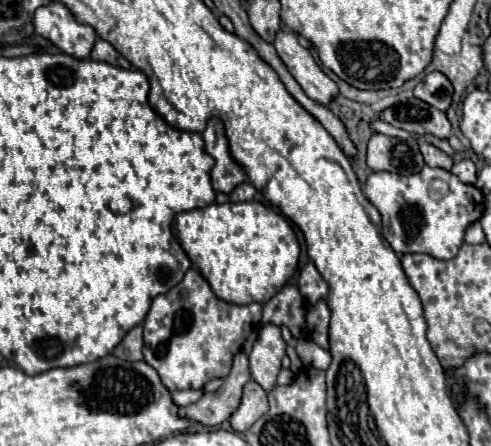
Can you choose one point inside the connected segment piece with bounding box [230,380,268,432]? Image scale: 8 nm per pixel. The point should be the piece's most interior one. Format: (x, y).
(253, 405)

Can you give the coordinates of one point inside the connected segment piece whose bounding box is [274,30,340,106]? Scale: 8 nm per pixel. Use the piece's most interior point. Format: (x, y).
(298, 60)

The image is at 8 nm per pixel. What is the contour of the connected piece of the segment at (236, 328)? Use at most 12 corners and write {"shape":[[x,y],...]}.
{"shape":[[190,268],[152,302],[144,362],[168,390],[228,374],[250,306]]}

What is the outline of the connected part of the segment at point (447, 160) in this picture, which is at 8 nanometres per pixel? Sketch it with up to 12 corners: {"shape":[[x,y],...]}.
{"shape":[[420,142],[424,162],[450,170],[454,160],[440,148]]}

